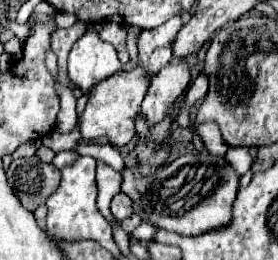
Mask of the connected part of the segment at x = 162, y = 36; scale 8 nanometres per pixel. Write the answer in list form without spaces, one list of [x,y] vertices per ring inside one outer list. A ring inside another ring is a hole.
[[[173,17],[167,23],[143,31],[137,45],[139,45],[139,65],[149,73],[149,77],[155,77],[163,65],[169,65],[173,55],[171,55],[171,41],[181,29],[181,19]]]

